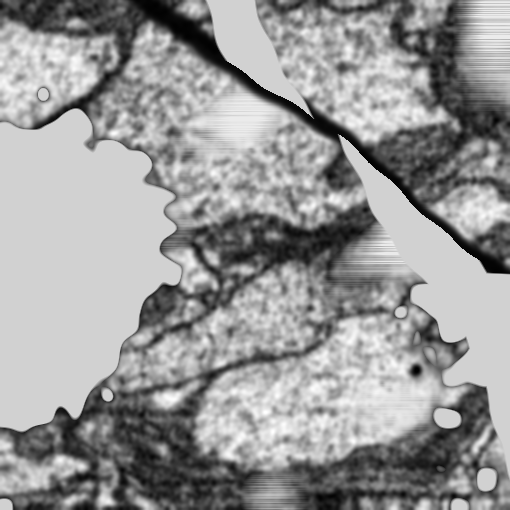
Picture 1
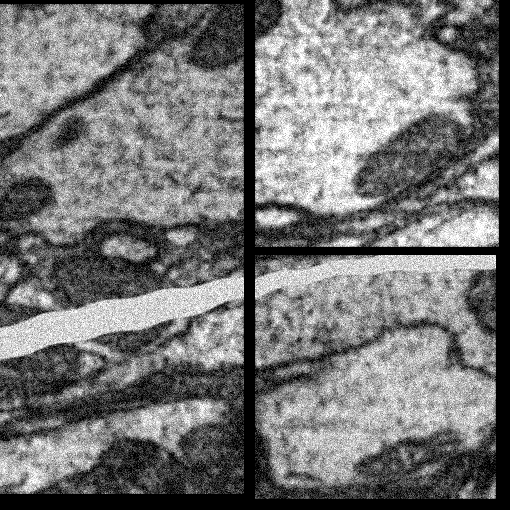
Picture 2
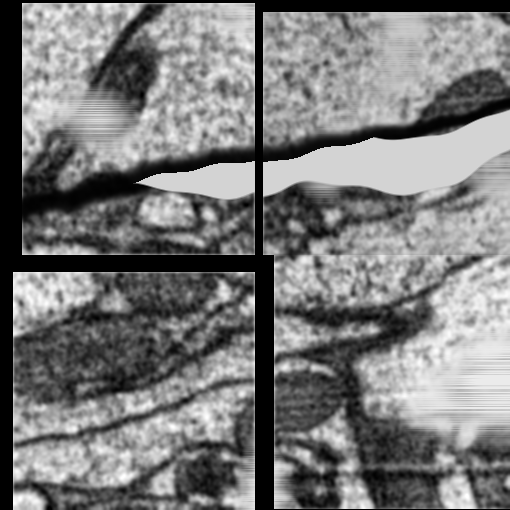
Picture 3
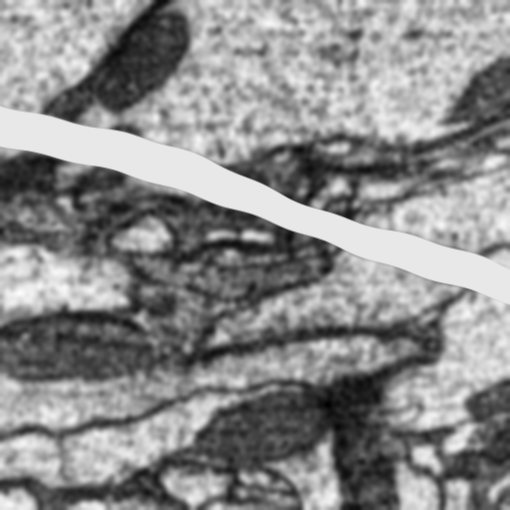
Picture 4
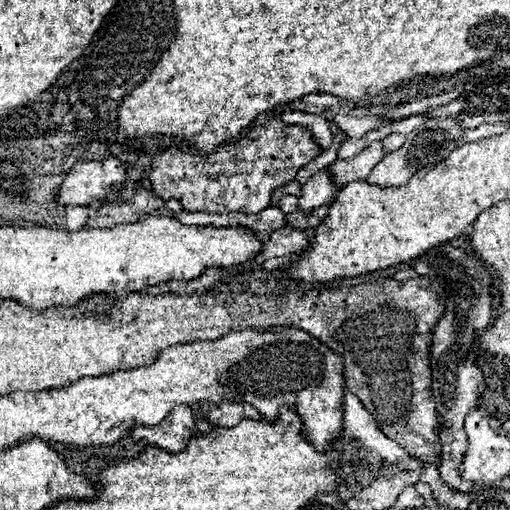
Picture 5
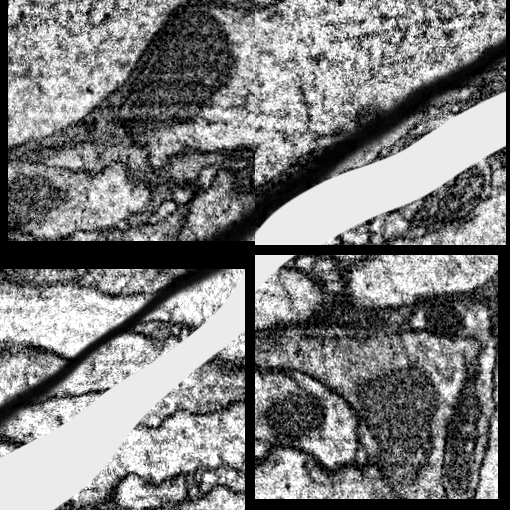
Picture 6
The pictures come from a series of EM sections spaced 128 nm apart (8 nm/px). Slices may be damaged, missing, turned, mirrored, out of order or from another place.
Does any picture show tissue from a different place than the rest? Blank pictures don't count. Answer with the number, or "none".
none

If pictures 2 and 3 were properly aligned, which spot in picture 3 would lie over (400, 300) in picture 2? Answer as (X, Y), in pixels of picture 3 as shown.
(442, 252)

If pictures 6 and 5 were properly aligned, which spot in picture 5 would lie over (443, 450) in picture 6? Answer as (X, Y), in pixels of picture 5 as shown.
(434, 383)

